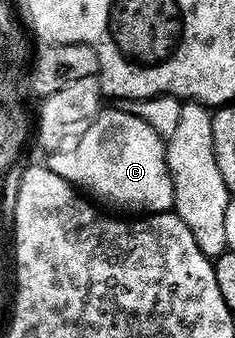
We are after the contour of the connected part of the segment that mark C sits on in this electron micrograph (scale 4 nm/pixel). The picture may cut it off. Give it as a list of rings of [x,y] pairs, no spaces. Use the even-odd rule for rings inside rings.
[[[107,107],[72,146],[53,153],[49,168],[83,193],[135,208],[135,213],[171,211],[174,191],[163,137],[136,114],[118,108]]]

